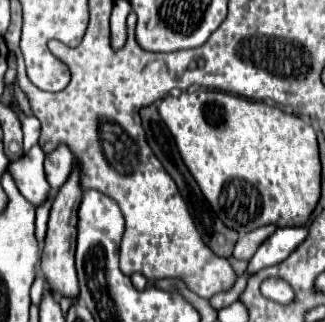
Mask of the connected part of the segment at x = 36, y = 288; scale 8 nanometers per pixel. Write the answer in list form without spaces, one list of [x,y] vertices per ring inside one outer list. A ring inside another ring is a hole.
[[[37,270],[35,282],[31,286],[31,300],[33,300],[33,304],[39,304],[41,296],[43,296],[43,290],[45,290],[45,276],[43,276],[41,270]]]

